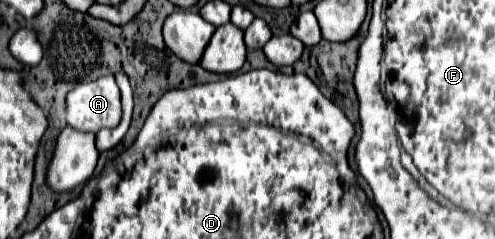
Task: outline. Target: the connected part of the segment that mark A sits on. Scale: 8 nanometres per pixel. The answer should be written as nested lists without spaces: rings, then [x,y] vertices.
[[[103,75],[95,81],[77,83],[65,97],[67,125],[87,133],[99,133],[107,127],[117,127],[121,121],[119,87],[113,75]]]

